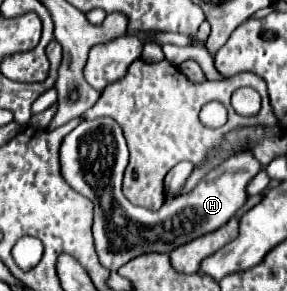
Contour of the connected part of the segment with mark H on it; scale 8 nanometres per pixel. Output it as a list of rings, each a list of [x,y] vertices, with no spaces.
[[[99,118],[79,124],[63,138],[59,155],[61,174],[67,184],[95,202],[95,248],[101,264],[109,270],[121,268],[139,254],[171,252],[185,242],[205,236],[219,226],[225,226],[245,204],[247,184],[261,170],[261,164],[251,158],[249,152],[235,154],[215,170],[211,170],[211,174],[205,174],[203,182],[199,182],[199,186],[195,186],[191,194],[169,198],[159,212],[151,212],[141,206],[133,206],[121,192],[123,170],[129,162],[129,150],[121,126],[115,120]]]

